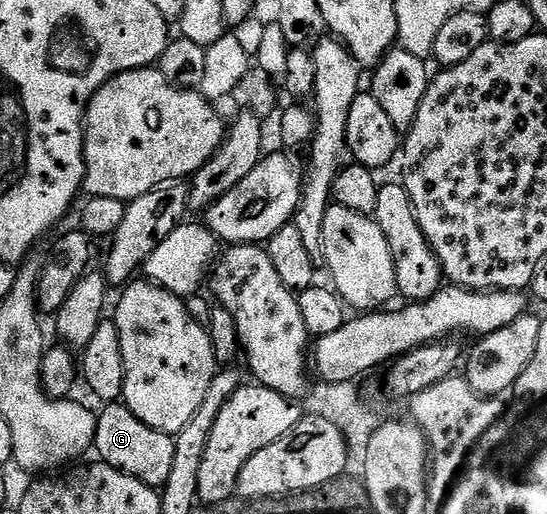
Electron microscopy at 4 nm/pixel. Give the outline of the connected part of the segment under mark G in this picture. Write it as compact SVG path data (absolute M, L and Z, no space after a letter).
M116 401L102 410L95 421L93 451L99 454L96 456L110 467L137 477L145 485L162 488L169 477L171 454L175 452L174 438L157 429L149 429L149 425L142 423L122 402Z

